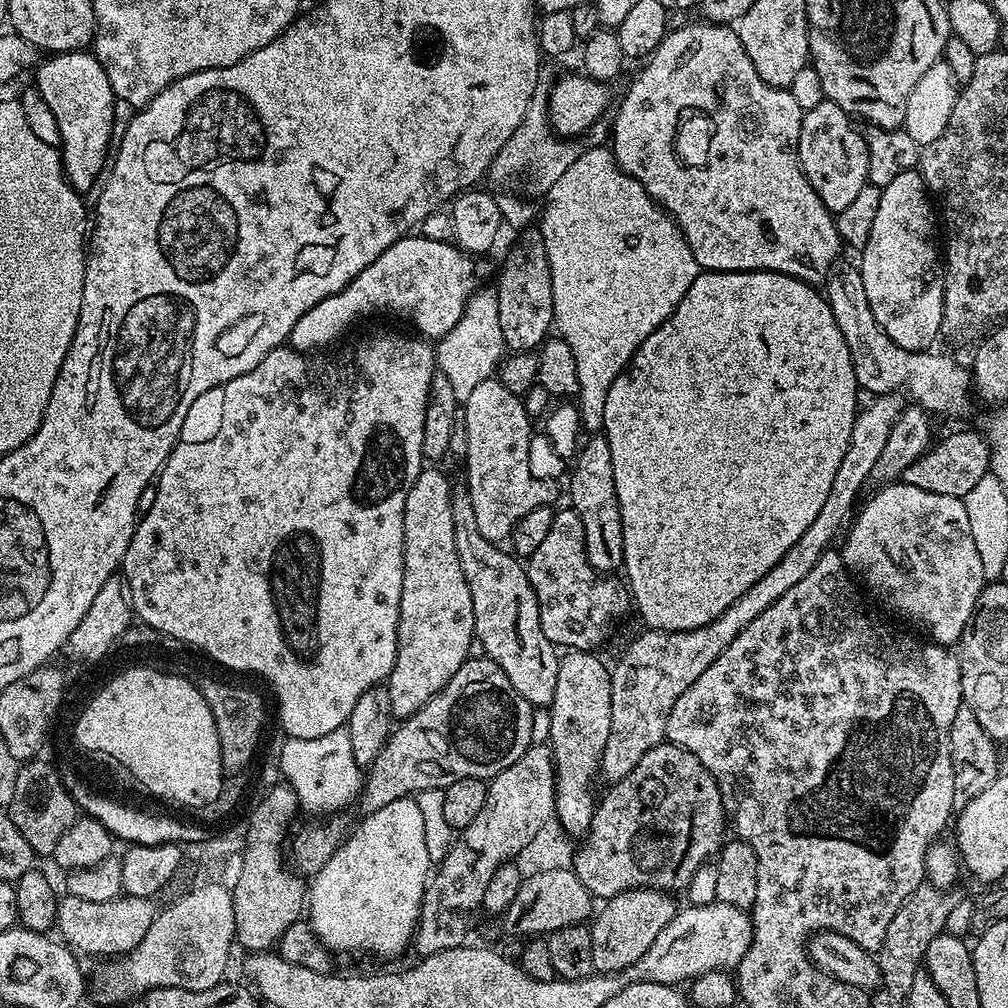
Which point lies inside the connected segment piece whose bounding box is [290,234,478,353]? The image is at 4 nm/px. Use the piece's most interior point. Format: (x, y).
(428, 282)

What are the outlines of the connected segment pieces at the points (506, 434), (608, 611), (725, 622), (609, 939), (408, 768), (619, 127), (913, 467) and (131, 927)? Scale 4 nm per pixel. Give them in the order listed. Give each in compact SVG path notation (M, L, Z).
M499 378L482 382L482 386L477 386L474 394L470 394L470 398L463 401L462 419L468 435L466 483L470 502L474 502L478 530L482 530L484 537L493 542L507 541L512 535L514 526L523 516L530 514L530 510L555 505L554 502L559 498L560 492L562 496L561 485L555 480L539 480L530 474L528 461L530 442L534 433L533 421L526 414L523 399L506 390L506 386L502 386Z
M571 506L553 511L550 531L546 539L539 544L538 550L527 557L526 567L530 586L534 586L534 594L538 598L538 614L542 634L550 638L550 642L564 650L587 652L599 649L599 644L612 632L612 623L624 612L624 607L629 607L630 593L623 583L620 584L608 574L601 574L590 566L586 558L586 534L582 534L582 518L578 518L576 511Z
M900 394L878 396L869 401L865 408L863 405L856 413L854 430L850 430L850 446L846 446L846 454L842 454L842 463L838 466L838 474L834 474L834 483L830 486L830 494L822 510L818 510L814 522L810 522L802 538L798 538L798 542L794 542L794 546L782 554L780 561L766 570L766 574L762 574L762 578L758 578L758 582L754 582L754 586L750 586L750 590L746 590L738 602L722 610L714 622L681 632L644 630L641 636L629 642L620 661L611 665L610 738L606 738L606 750L602 750L599 770L599 775L603 779L605 776L609 785L626 778L626 774L630 774L630 770L642 762L642 754L665 743L666 722L670 718L670 710L674 710L674 702L686 694L698 674L702 674L702 670L706 670L706 666L710 666L714 658L718 658L718 654L722 654L722 650L726 650L726 646L730 646L730 642L734 642L734 638L738 638L738 634L742 634L742 630L746 630L746 626L758 618L758 614L774 606L774 602L778 602L786 590L798 586L798 582L802 582L802 578L814 570L814 562L818 562L818 558L822 558L822 554L833 547L832 539L836 535L839 537L849 523L861 499L860 491L864 483L869 483L878 457L890 438L890 429L894 422L898 422L900 411L906 407L905 397Z
M631 888L599 905L590 920L592 967L596 972L621 972L650 950L654 938L677 914L678 904L668 896L667 891L658 888Z
M469 658L464 665L446 682L446 686L430 702L426 702L413 714L405 716L393 727L388 735L384 748L374 758L374 762L367 765L366 775L362 780L362 787L358 797L361 813L364 816L374 814L374 810L382 810L389 802L415 797L418 792L425 792L431 788L441 790L458 779L480 779L485 782L497 776L506 766L514 766L518 758L533 743L532 715L534 709L518 690L514 690L510 678L502 674L498 665L487 658Z
M699 22L700 24L688 24L684 29L680 30L673 27L668 35L664 37L656 49L652 51L652 55L647 57L644 69L636 76L636 81L632 84L632 89L624 96L624 105L616 112L616 121L612 124L612 144L610 143L611 154L616 159L616 167L622 169L626 174L634 177L639 184L646 190L646 194L651 200L656 201L680 227L681 234L686 238L686 242L690 246L690 250L696 256L698 261L709 272L785 272L787 276L793 276L806 283L820 286L827 281L829 272L832 271L834 265L841 259L840 248L842 249L842 241L836 229L836 217L828 211L823 202L816 199L816 193L811 191L808 186L808 179L800 170L800 151L798 150L798 142L800 141L800 122L802 119L802 111L798 106L797 99L793 98L789 89L786 88L770 88L766 82L762 82L758 78L758 74L753 72L750 58L745 56L742 42L736 38L736 29L726 24L713 24L711 22Z
M979 431L952 432L945 440L938 440L913 464L906 466L903 483L918 486L918 490L930 490L930 494L950 494L962 498L978 486L979 479L989 475L992 455L988 441Z
M121 894L115 900L106 902L86 902L82 898L65 895L56 906L55 927L60 928L59 939L73 952L112 958L134 950L142 942L142 938L147 936L158 912L157 906L152 904L155 903L149 897L127 894Z

